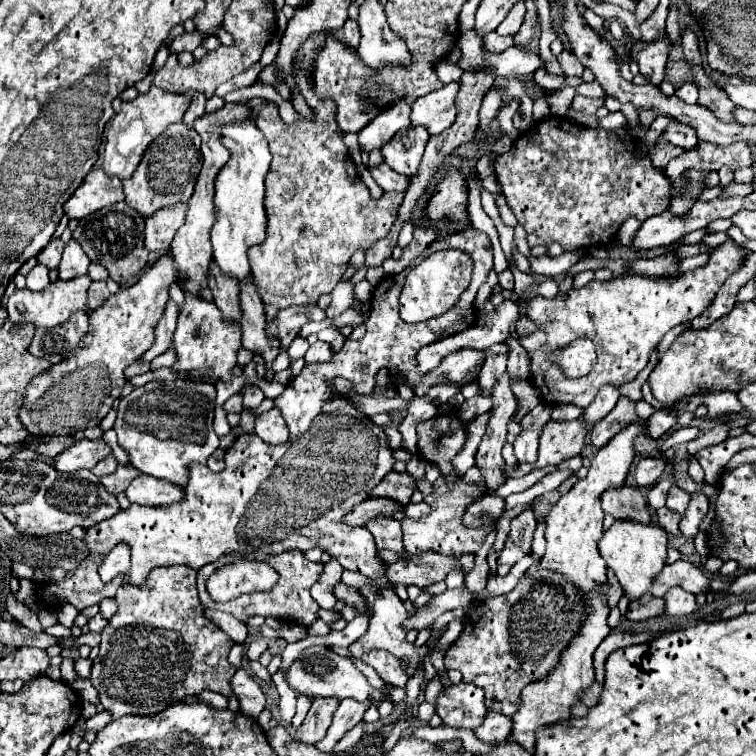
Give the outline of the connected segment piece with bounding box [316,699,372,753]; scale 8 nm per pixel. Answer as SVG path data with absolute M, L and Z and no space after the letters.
M342 699L336 713L334 713L334 721L328 729L328 735L316 743L316 747L324 753L330 753L334 749L334 745L344 737L346 731L350 731L352 727L356 727L362 721L364 711L370 707L370 701L356 701L356 699Z

